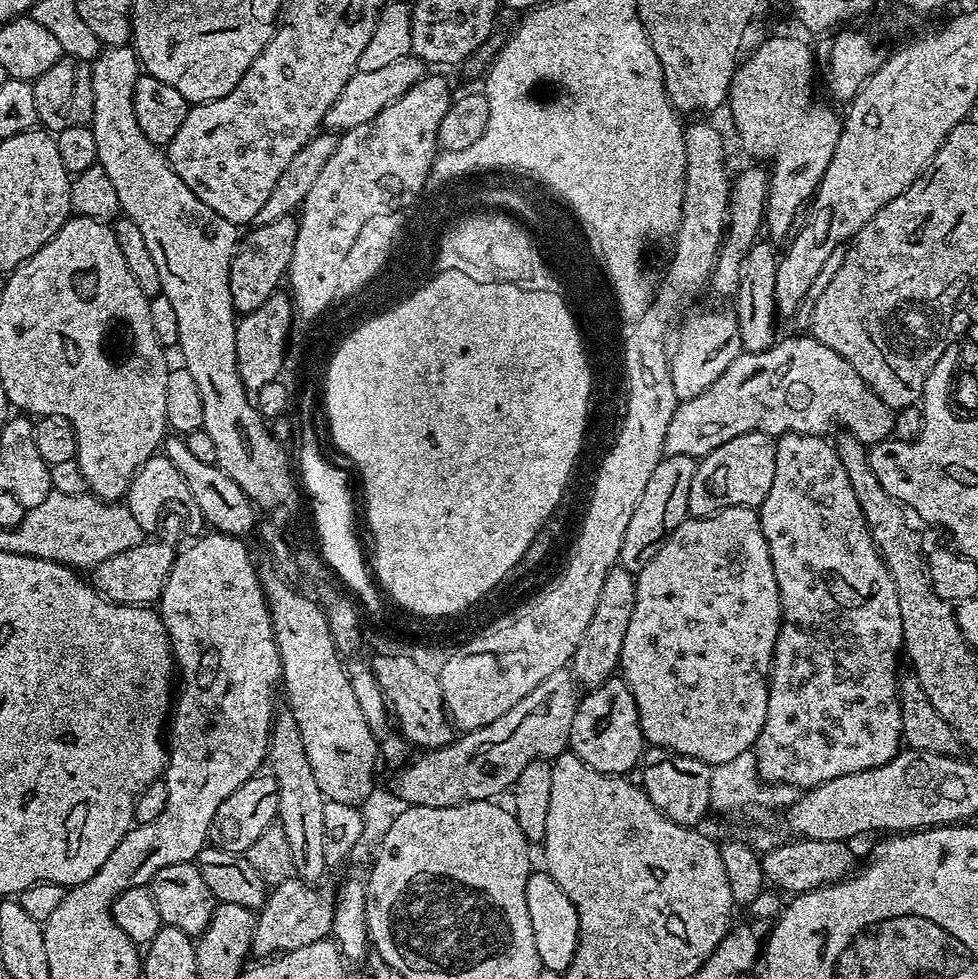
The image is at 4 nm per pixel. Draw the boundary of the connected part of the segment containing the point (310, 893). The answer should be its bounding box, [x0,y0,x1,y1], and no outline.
[251,878,336,958]

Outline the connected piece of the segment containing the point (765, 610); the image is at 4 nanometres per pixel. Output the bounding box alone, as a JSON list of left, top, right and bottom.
[619,506,784,766]

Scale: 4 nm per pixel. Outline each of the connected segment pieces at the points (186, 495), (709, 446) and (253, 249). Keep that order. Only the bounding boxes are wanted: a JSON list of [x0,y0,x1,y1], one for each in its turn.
[[126,454,206,534],[664,334,896,458],[230,216,298,314]]

